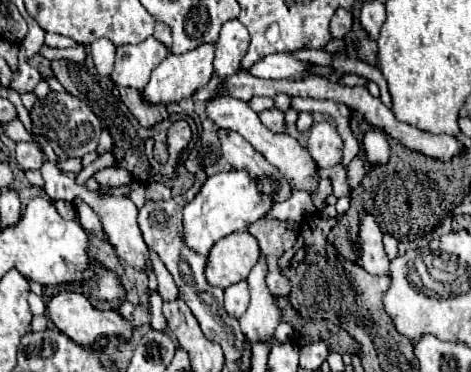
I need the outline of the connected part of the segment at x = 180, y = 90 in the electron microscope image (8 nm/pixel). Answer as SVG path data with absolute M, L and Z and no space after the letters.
M211 43L199 45L197 49L181 55L169 53L169 57L165 57L165 61L161 61L161 65L153 69L149 85L145 85L145 89L141 91L143 101L151 105L169 105L169 103L179 103L185 97L191 97L197 89L205 87L213 77L213 55L215 55L215 45Z

